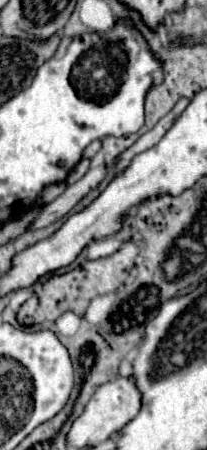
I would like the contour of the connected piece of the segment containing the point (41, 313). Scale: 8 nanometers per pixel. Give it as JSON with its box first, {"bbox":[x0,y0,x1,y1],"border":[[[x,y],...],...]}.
{"bbox":[17,241,139,325],"border":[[[125,241],[117,253],[83,263],[81,273],[75,273],[75,269],[73,269],[73,271],[63,273],[63,275],[51,275],[43,283],[43,289],[41,289],[41,295],[39,295],[39,307],[37,307],[35,315],[17,315],[17,321],[21,325],[39,325],[45,319],[55,321],[65,311],[73,311],[77,315],[83,315],[93,297],[113,293],[113,291],[117,291],[119,285],[123,285],[123,281],[127,279],[131,267],[135,265],[137,253],[139,253],[139,247],[133,241]]]}

